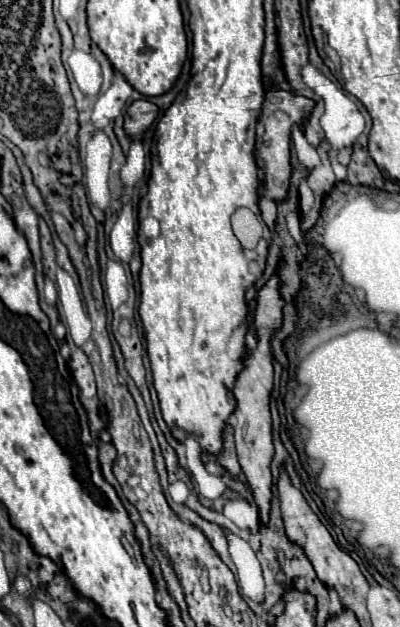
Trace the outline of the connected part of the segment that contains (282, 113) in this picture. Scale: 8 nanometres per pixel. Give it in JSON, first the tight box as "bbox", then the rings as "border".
{"bbox":[257,88,315,200],"border":[[[273,88],[271,92],[265,94],[265,104],[263,104],[263,114],[261,114],[261,136],[257,140],[257,156],[263,160],[263,176],[265,176],[265,186],[261,192],[273,200],[283,200],[289,188],[289,176],[291,176],[291,164],[289,164],[289,148],[291,148],[291,126],[299,124],[303,126],[307,114],[315,106],[313,100],[295,96],[289,90],[283,88]]]}

